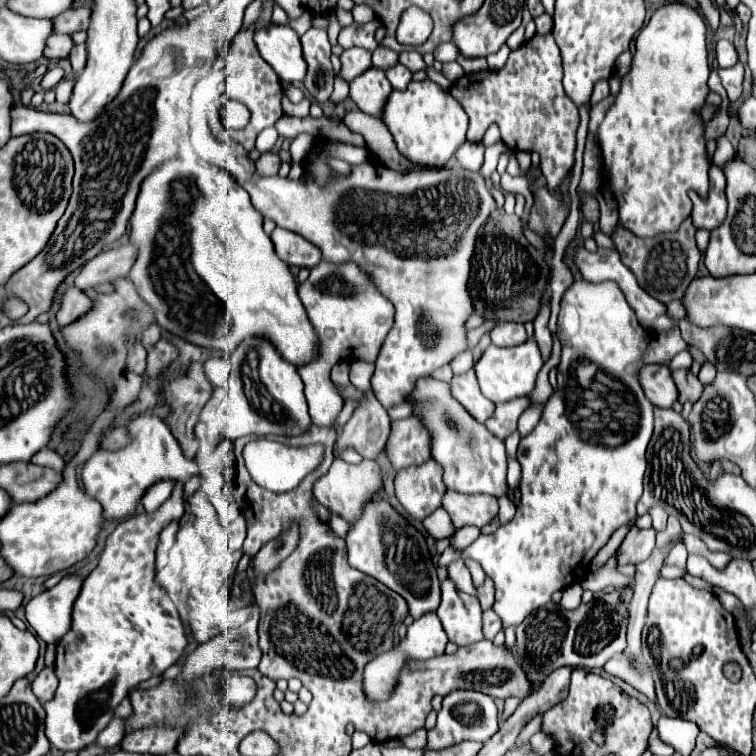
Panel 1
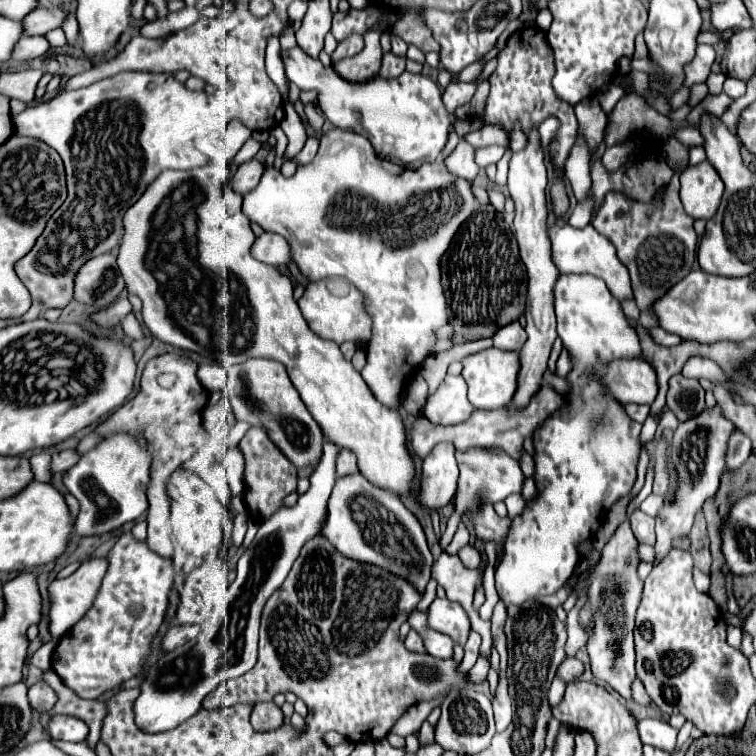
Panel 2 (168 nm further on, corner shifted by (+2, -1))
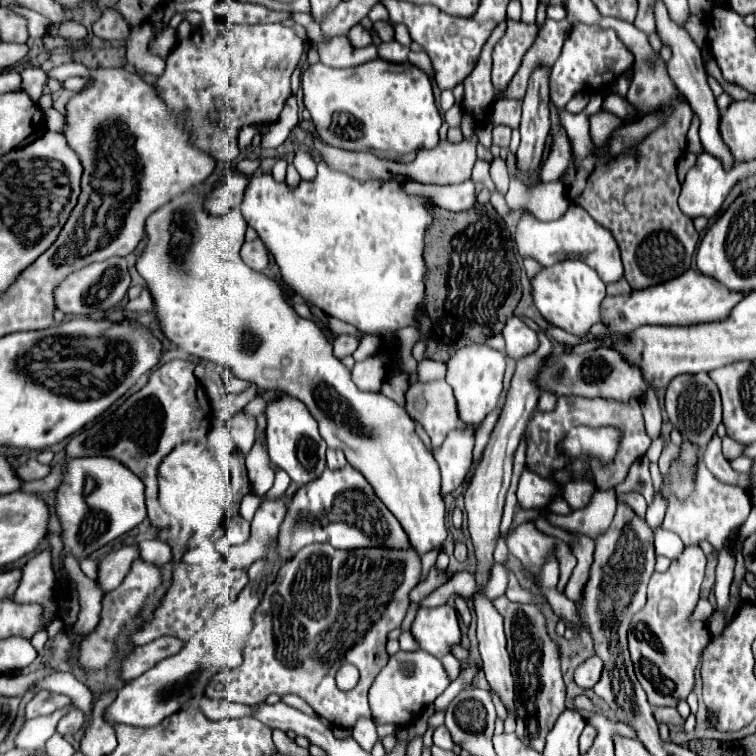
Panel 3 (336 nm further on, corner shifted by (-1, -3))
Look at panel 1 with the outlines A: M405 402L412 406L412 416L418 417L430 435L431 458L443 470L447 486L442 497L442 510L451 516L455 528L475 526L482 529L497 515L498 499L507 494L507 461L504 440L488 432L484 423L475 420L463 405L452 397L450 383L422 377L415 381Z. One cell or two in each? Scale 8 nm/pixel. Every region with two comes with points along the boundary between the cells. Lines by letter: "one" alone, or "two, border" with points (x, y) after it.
A: two, border (447, 488), (467, 494), (486, 493), (496, 498)

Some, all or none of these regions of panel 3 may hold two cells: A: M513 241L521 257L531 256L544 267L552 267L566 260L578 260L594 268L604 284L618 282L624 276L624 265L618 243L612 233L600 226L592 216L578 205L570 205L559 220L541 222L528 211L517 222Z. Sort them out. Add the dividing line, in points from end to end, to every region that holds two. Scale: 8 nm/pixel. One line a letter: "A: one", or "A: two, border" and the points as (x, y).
A: one

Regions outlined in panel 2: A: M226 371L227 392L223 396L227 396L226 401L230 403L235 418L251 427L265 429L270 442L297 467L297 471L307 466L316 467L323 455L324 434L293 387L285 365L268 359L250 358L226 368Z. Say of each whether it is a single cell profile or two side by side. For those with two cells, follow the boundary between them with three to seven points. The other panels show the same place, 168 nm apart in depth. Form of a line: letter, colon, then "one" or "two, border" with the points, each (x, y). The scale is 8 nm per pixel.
A: one

